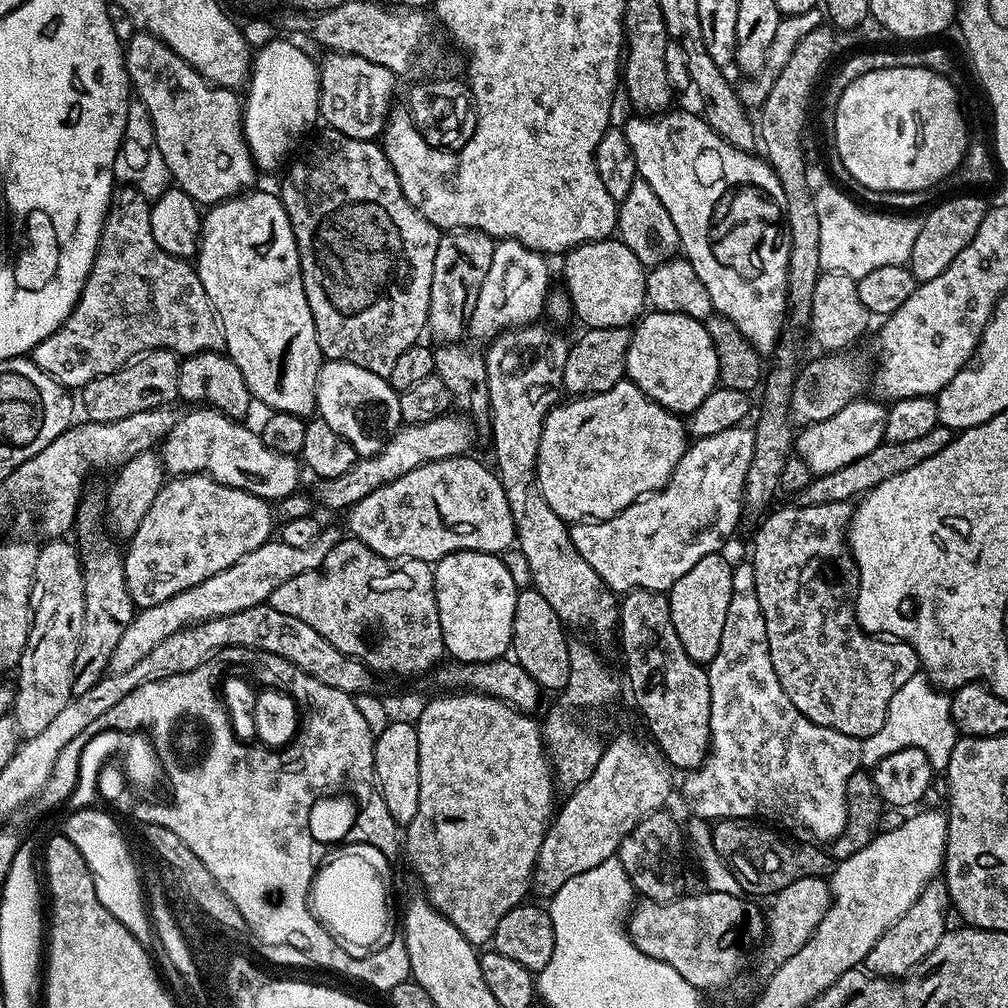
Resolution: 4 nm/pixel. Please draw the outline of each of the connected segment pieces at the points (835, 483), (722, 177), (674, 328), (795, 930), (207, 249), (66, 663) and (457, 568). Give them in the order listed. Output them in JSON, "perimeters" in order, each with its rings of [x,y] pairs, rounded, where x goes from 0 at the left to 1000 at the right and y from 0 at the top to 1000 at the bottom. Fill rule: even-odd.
{"perimeters":[[[[931,423],[918,431],[916,435],[910,435],[903,438],[878,438],[863,446],[863,450],[855,450],[851,458],[843,458],[843,462],[835,462],[835,466],[827,466],[823,470],[807,472],[804,482],[800,486],[789,489],[788,496],[791,501],[803,500],[804,502],[815,502],[819,498],[845,498],[862,488],[871,478],[879,478],[879,474],[887,474],[887,470],[895,470],[895,466],[904,466],[911,462],[911,458],[919,458],[919,454],[927,454],[931,446],[935,446],[944,437],[945,426]]],[[[664,109],[658,113],[631,113],[628,119],[618,120],[617,126],[621,133],[621,141],[625,141],[625,149],[629,153],[631,170],[634,178],[639,179],[653,192],[653,200],[661,204],[661,212],[665,212],[669,219],[669,228],[673,228],[675,245],[678,253],[688,264],[688,272],[696,276],[696,284],[700,284],[704,291],[707,311],[724,315],[732,327],[736,327],[738,334],[750,344],[755,351],[769,350],[771,341],[776,336],[774,328],[780,325],[780,314],[784,309],[784,287],[782,285],[782,261],[784,260],[784,232],[782,231],[782,219],[780,217],[780,192],[776,192],[776,181],[772,173],[766,168],[761,158],[750,156],[746,151],[738,151],[729,147],[724,141],[717,139],[707,127],[702,125],[697,114],[687,111],[670,111]]],[[[647,308],[627,325],[619,372],[653,403],[672,411],[685,411],[714,381],[712,347],[708,347],[697,317]]],[[[818,870],[792,871],[792,875],[784,875],[780,883],[771,885],[765,897],[766,902],[760,905],[760,932],[756,941],[759,958],[762,962],[769,962],[776,954],[780,954],[780,950],[792,946],[792,942],[800,938],[812,915],[815,915],[819,903],[825,897],[825,883]]],[[[247,188],[237,194],[209,203],[201,211],[198,245],[192,258],[194,271],[218,316],[222,328],[224,351],[240,367],[244,383],[251,394],[270,409],[283,409],[303,415],[314,408],[313,384],[319,360],[315,331],[312,327],[312,312],[304,300],[302,277],[298,267],[296,240],[288,224],[288,216],[277,193]]],[[[52,534],[39,541],[40,549],[36,555],[32,590],[32,619],[28,622],[26,641],[22,645],[22,653],[18,660],[20,672],[14,678],[14,697],[11,709],[16,712],[16,719],[21,731],[27,732],[41,728],[50,719],[56,708],[72,694],[70,682],[73,679],[73,653],[79,634],[81,633],[82,601],[83,601],[83,565],[81,553],[76,541],[67,534]]],[[[454,546],[432,557],[429,572],[441,648],[457,659],[477,659],[503,652],[508,641],[514,584],[499,555],[491,548]]]]}

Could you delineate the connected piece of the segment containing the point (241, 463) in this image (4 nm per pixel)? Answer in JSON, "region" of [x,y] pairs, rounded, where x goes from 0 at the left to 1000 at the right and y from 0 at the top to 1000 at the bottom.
{"region":[[[194,403],[191,409],[180,412],[179,418],[161,438],[163,467],[168,473],[210,472],[229,484],[244,486],[256,494],[273,498],[295,487],[300,460],[295,453],[276,450],[260,438],[257,428],[245,425],[245,420],[229,417],[213,405]]]}

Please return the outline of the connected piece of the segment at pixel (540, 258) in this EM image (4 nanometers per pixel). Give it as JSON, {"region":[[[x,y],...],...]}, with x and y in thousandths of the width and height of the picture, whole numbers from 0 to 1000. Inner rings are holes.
{"region":[[[512,237],[491,241],[484,271],[476,284],[472,302],[463,320],[465,332],[468,331],[469,336],[487,338],[497,329],[531,320],[539,313],[548,286],[541,258],[543,257],[537,251],[518,244]]]}

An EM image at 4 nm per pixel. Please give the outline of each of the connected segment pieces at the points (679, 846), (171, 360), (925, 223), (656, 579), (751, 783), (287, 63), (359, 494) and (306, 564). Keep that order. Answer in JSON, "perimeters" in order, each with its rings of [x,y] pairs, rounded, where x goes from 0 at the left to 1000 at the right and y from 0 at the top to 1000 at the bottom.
{"perimeters":[[[[663,804],[646,806],[640,813],[633,815],[625,827],[615,836],[613,852],[625,871],[628,882],[636,885],[639,893],[649,895],[665,895],[680,888],[679,881],[679,839],[681,843],[681,829],[674,817]]],[[[154,345],[113,367],[113,371],[93,375],[84,385],[78,386],[77,397],[79,393],[87,412],[84,414],[93,421],[117,419],[117,415],[129,415],[129,411],[141,411],[141,407],[165,405],[176,400],[178,366],[179,357],[174,349]]],[[[956,192],[960,194],[944,194],[934,200],[930,206],[920,207],[921,215],[913,218],[911,236],[907,239],[907,248],[903,248],[900,265],[904,266],[907,276],[911,280],[931,276],[958,244],[962,244],[962,236],[970,232],[970,224],[974,224],[974,216],[980,211],[981,203],[976,202],[972,192]]],[[[735,423],[725,425],[724,427],[716,427],[716,431],[704,431],[704,435],[696,435],[695,437],[688,436],[673,458],[669,470],[658,484],[653,484],[650,488],[629,497],[621,506],[617,506],[613,510],[609,510],[600,516],[576,516],[568,519],[566,523],[564,523],[563,532],[567,536],[569,546],[573,546],[573,550],[589,565],[589,569],[593,569],[593,573],[597,573],[597,577],[608,588],[618,589],[628,587],[631,583],[640,583],[641,585],[662,588],[663,584],[669,581],[669,577],[673,577],[673,573],[677,573],[677,569],[682,569],[695,554],[700,554],[700,550],[714,548],[715,545],[717,545],[717,540],[725,534],[726,527],[733,522],[734,508],[737,509],[739,507],[738,483],[740,482],[740,468],[744,466],[744,456],[748,454],[749,434],[750,430],[745,424]]],[[[744,558],[731,559],[726,564],[726,588],[720,605],[720,622],[716,625],[716,637],[712,637],[712,649],[708,649],[700,662],[704,677],[706,736],[698,757],[680,769],[683,771],[679,774],[679,798],[687,805],[686,809],[703,815],[749,812],[775,822],[799,821],[810,835],[830,833],[841,811],[839,780],[846,768],[855,762],[854,735],[804,716],[804,712],[800,712],[800,708],[796,708],[792,700],[780,692],[780,685],[776,685],[772,669],[768,669],[768,657],[764,657],[760,613],[756,613],[756,601],[752,601],[748,562]]],[[[270,39],[250,57],[250,69],[244,80],[245,91],[246,96],[243,94],[240,99],[240,114],[242,136],[250,159],[259,172],[281,168],[291,154],[290,146],[309,129],[310,122],[318,118],[314,61],[310,61],[296,45],[286,40]]],[[[441,411],[427,419],[401,421],[386,434],[377,448],[367,453],[354,455],[352,462],[343,466],[343,470],[335,470],[335,474],[314,475],[310,488],[308,487],[309,495],[316,503],[318,500],[321,504],[344,506],[359,494],[363,494],[363,490],[375,486],[380,480],[386,480],[388,476],[399,474],[399,470],[420,460],[446,454],[450,450],[446,414],[447,412]]],[[[321,522],[318,523],[315,534],[308,538],[308,542],[284,542],[284,538],[280,538],[277,534],[265,536],[263,540],[256,542],[256,546],[248,546],[248,550],[236,554],[232,562],[212,569],[212,573],[204,573],[204,577],[181,589],[173,589],[173,593],[157,601],[138,604],[125,621],[124,628],[113,644],[113,649],[109,650],[106,666],[117,670],[132,664],[162,634],[169,633],[173,628],[191,619],[234,609],[257,599],[265,599],[268,589],[272,589],[272,585],[280,581],[280,577],[288,577],[288,573],[296,573],[296,569],[304,569],[304,565],[317,563],[323,550],[331,546],[331,542],[338,534],[339,528],[335,525]]]]}

